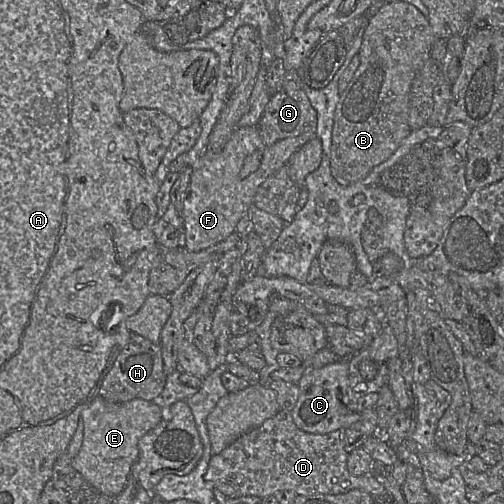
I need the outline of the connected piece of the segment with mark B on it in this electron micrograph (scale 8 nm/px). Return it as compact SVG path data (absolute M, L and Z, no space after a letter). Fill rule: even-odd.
M386 2L369 17L359 51L360 65L335 110L331 173L339 184L348 186L364 179L410 134L411 86L430 58L435 40L428 18L407 2Z

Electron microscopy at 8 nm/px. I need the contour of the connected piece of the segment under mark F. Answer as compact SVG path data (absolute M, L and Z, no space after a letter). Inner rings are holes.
M256 126L236 128L220 153L204 153L191 167L190 182L182 200L184 247L192 252L207 249L236 231L239 220L253 207L259 186L276 170L288 163L290 157L315 134L302 134L266 146ZM255 151L262 152L258 169L247 177L240 176L244 159Z

